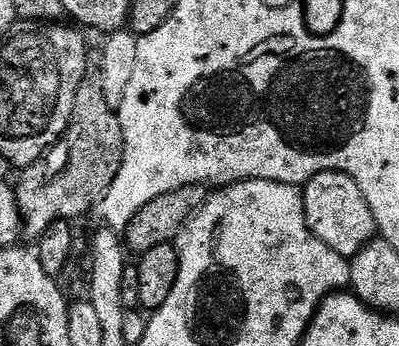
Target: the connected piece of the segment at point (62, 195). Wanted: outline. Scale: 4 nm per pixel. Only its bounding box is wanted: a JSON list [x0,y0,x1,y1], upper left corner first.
[16,67,124,240]

